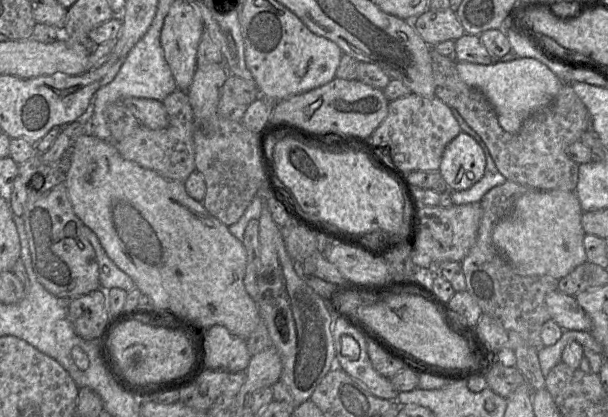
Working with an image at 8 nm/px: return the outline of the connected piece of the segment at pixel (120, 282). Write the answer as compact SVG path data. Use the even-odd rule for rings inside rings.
M85 225L83 226L83 233L95 251L99 266L100 289L120 288L126 292L133 290L135 288L133 280L108 257L97 235Z

